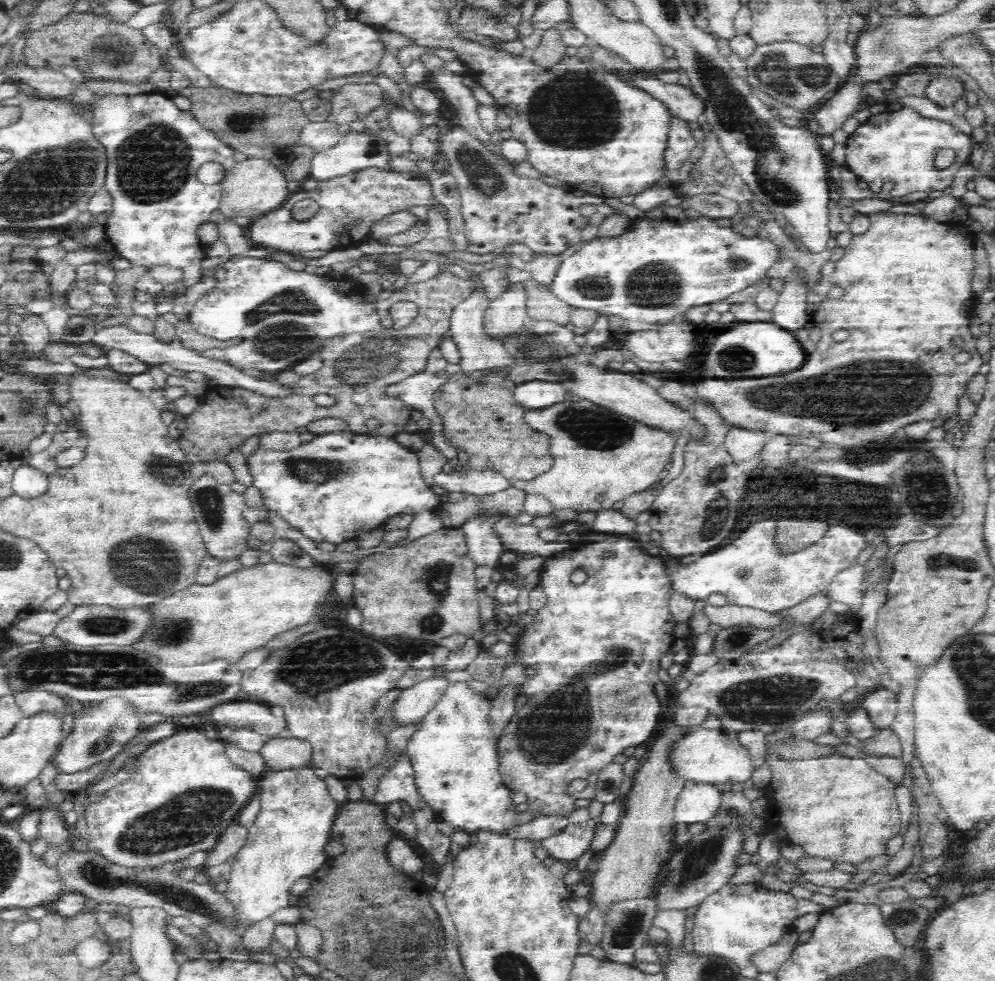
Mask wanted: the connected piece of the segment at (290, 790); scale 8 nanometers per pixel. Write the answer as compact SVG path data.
M313 767L298 768L298 770L280 770L280 772L266 772L258 782L260 793L260 812L256 822L248 828L243 845L235 854L236 862L231 869L226 890L223 892L225 900L233 908L233 915L228 922L214 919L212 924L204 926L202 932L212 942L216 952L222 959L229 961L244 961L245 955L240 953L241 933L251 925L270 918L280 908L289 904L290 888L298 878L311 878L328 860L325 853L326 844L331 841L331 832L339 812L338 804L329 794L324 779L320 779Z

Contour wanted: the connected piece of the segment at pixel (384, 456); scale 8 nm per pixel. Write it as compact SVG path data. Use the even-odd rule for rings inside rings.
M334 432L316 435L311 441L293 450L269 450L258 445L254 454L246 458L253 485L260 490L263 508L277 512L292 528L304 534L312 542L342 544L355 540L364 533L383 527L388 518L400 514L418 514L422 510L435 511L442 503L441 497L432 491L420 473L419 456L401 446L388 436Z

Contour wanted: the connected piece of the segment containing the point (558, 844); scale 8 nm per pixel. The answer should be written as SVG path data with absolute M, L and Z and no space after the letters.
M592 819L586 820L583 824L568 824L558 836L548 836L540 843L549 857L555 861L569 863L577 861L588 849L594 840L594 830L598 823Z

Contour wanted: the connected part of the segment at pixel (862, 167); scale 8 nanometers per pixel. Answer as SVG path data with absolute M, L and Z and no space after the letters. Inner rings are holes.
M902 107L896 112L889 109L875 110L874 115L861 124L847 139L846 142L846 166L850 172L854 172L859 180L863 180L870 186L870 190L878 194L882 192L882 186L886 182L892 182L891 196L902 198L914 192L936 192L944 190L952 185L954 174L966 162L969 162L970 150L972 150L972 137L961 132L955 125L946 124L942 120L924 118L912 108ZM944 148L952 148L955 152L953 163L945 169L938 169L934 160L936 154Z

